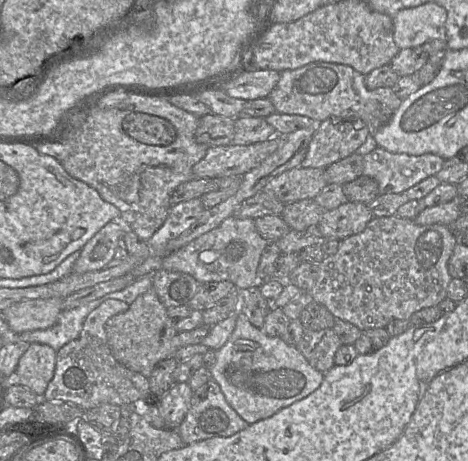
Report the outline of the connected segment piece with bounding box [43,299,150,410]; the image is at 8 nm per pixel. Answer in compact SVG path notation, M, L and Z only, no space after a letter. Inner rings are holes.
M108 299L88 314L79 337L57 351L54 375L43 395L44 400L73 403L83 410L101 404L120 407L141 404L144 407L145 397L150 393L148 378L126 368L114 358L105 332L107 320L128 308L129 305L121 300Z

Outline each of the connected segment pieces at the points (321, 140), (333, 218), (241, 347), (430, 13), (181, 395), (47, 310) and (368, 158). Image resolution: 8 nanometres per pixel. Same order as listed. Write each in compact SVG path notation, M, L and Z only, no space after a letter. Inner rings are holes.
M329 118L317 125L301 166L326 169L355 153L370 136L368 128L351 120Z
M347 201L335 209L324 211L318 228L324 241L342 241L361 233L373 218L369 205Z
M238 313L234 331L226 344L217 351L217 360L211 372L212 379L220 386L229 405L250 425L309 396L324 379L324 374L311 366L295 346L288 345L280 337L266 335L262 329L253 326L243 313Z
M428 2L403 9L392 20L397 47L420 48L428 41L444 39L447 11L437 3Z
M188 382L175 383L160 398L161 402L158 408L165 422L165 428L177 429L193 404L193 390Z
M63 298L33 299L11 305L1 314L16 333L52 327L62 310Z
M377 147L364 156L363 175L378 183L379 194L400 194L436 175L444 159L434 154L413 156Z

